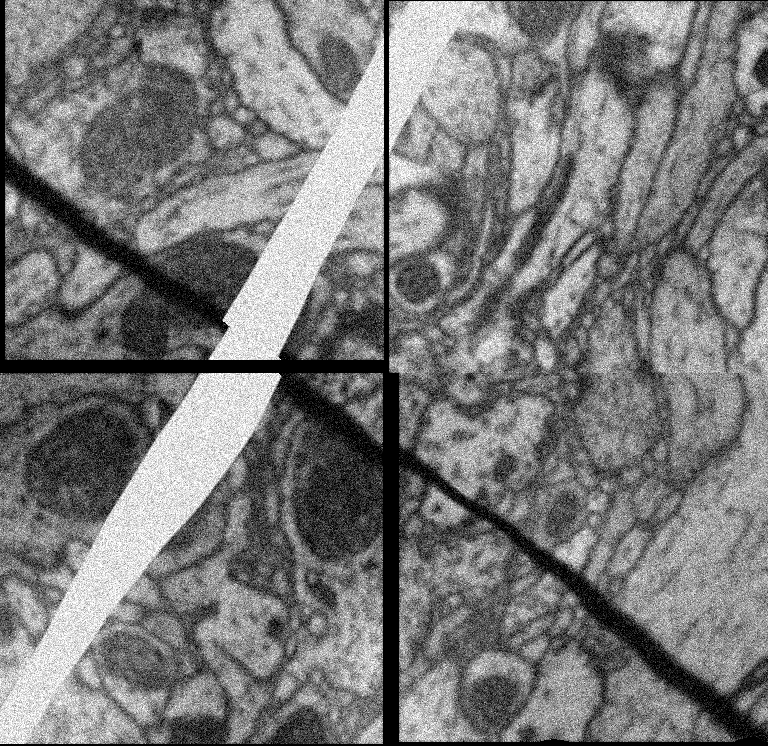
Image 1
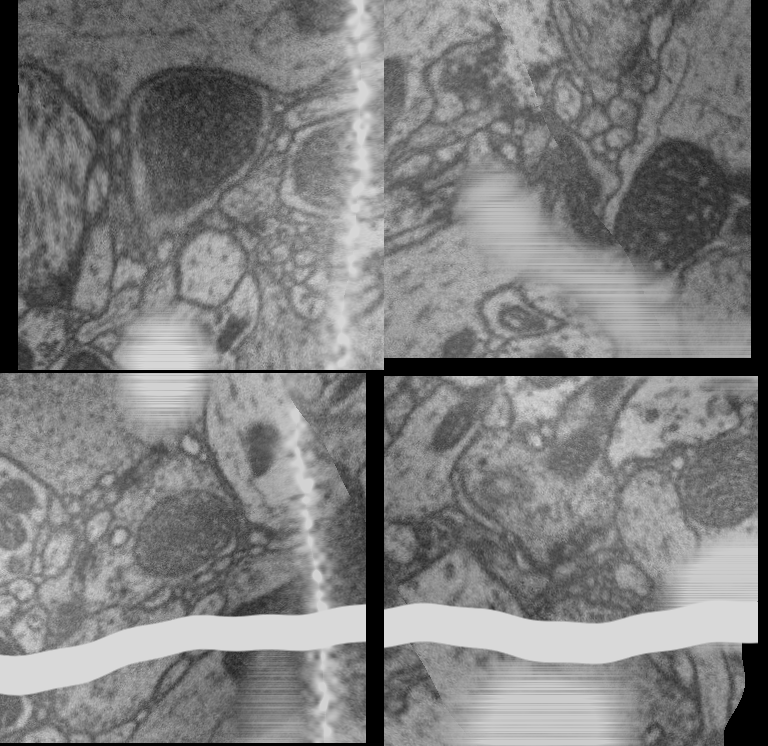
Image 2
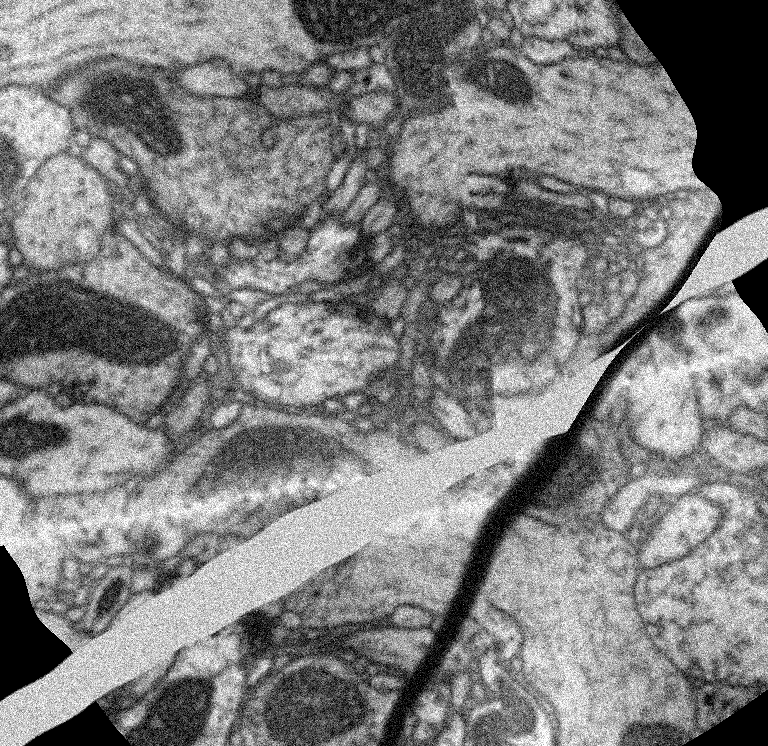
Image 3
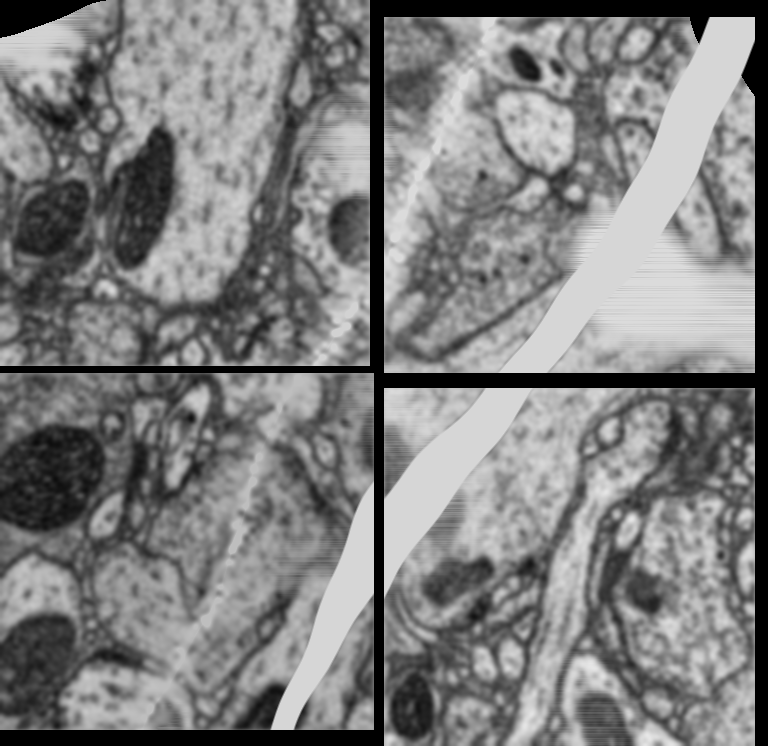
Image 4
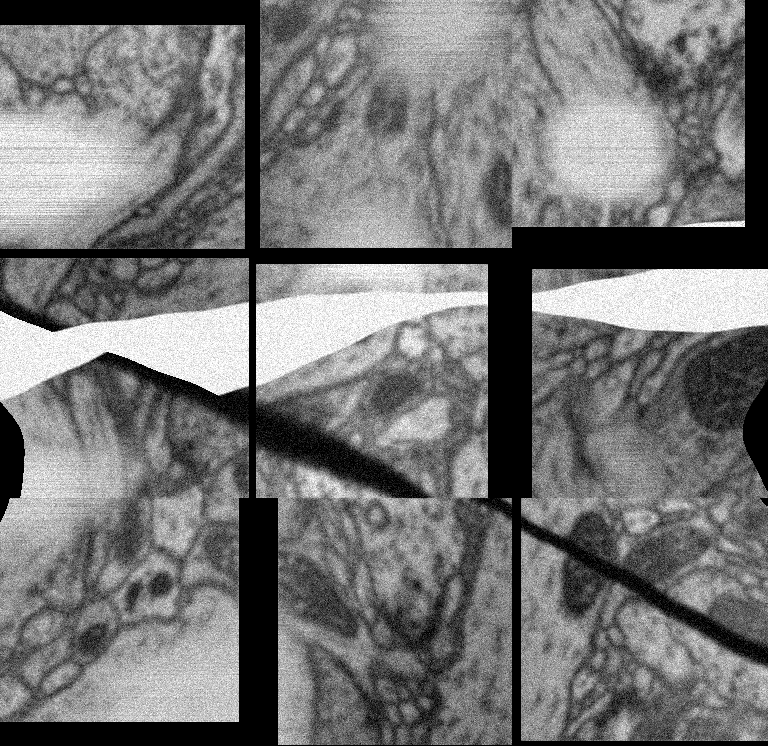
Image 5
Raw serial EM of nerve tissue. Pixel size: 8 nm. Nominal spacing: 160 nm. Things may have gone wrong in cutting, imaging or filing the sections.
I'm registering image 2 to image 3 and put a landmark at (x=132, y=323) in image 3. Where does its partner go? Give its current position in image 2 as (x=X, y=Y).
(x=547, y=505)

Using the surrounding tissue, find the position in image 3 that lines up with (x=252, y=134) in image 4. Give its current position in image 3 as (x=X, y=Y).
(x=536, y=164)

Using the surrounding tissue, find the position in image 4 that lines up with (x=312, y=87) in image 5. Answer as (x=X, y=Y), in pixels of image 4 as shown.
(x=526, y=618)

